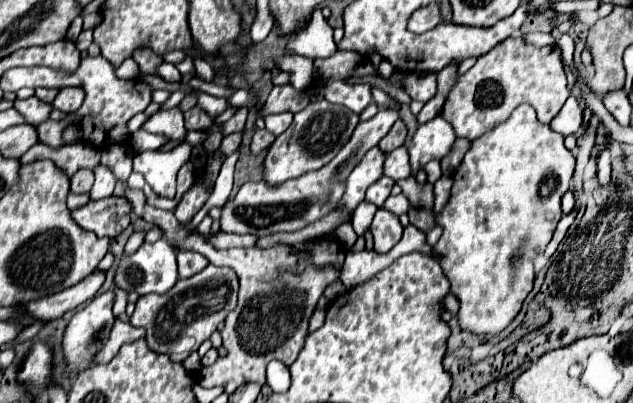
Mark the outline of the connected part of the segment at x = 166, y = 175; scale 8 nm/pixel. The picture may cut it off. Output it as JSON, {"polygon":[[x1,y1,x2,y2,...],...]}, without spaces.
{"polygon":[[186,142,167,152,141,152,133,156,133,172,143,174,159,196,175,198,177,172,189,158,191,145]]}

